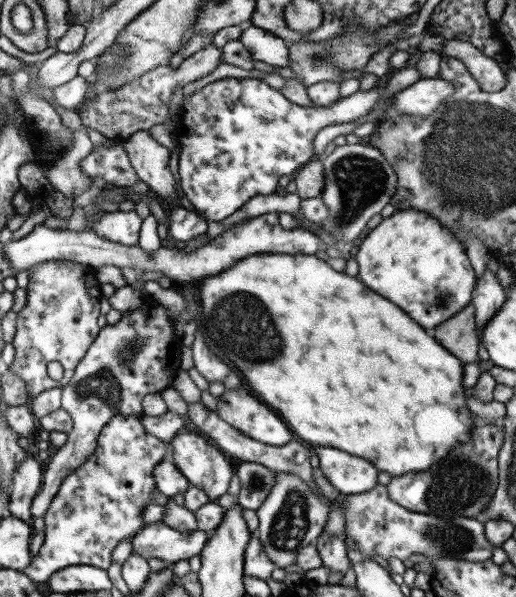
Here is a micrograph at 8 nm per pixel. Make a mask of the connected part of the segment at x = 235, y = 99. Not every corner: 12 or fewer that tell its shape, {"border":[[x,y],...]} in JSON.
{"border":[[260,79],[180,104],[178,186],[204,221],[276,193],[321,128],[393,109],[380,83],[326,107]]}

